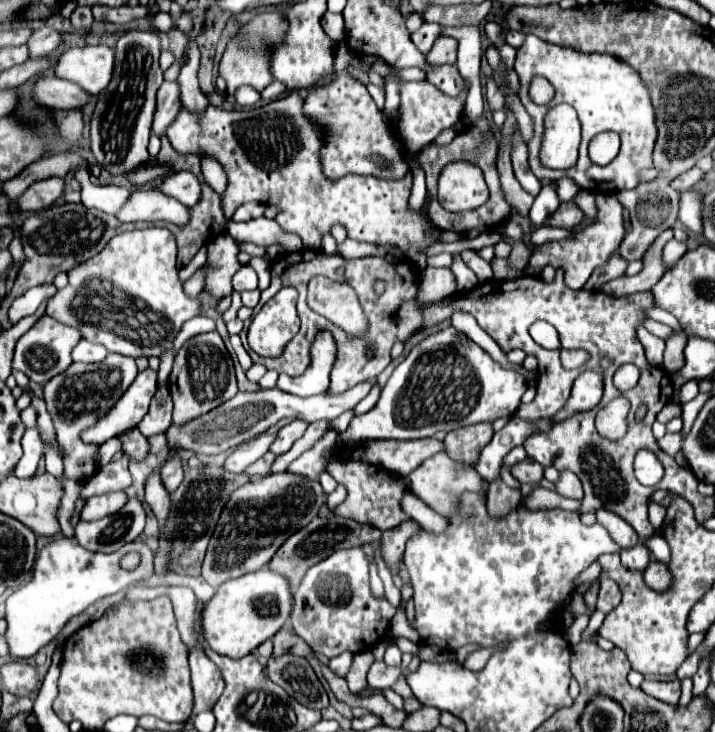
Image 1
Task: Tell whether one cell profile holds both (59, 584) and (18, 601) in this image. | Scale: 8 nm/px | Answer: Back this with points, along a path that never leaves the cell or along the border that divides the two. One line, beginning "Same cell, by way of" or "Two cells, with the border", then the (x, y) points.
Same cell, by way of (39, 601)

